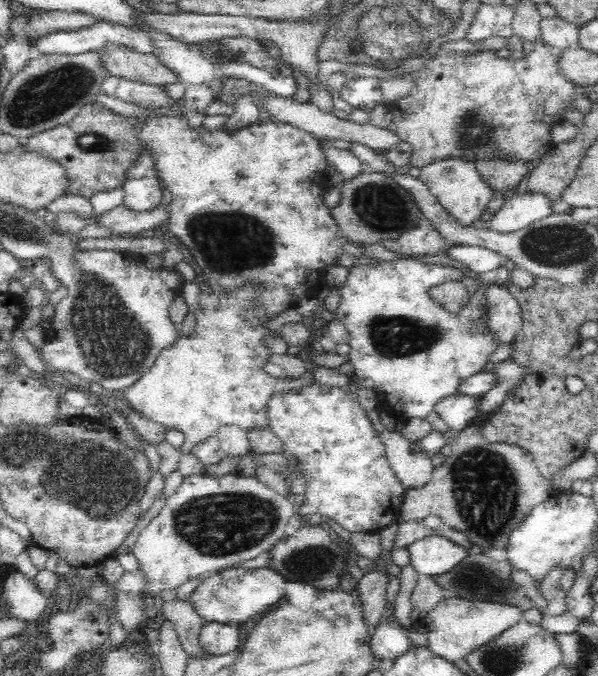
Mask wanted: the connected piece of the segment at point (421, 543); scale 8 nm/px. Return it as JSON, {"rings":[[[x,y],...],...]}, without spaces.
{"rings":[[[431,532],[428,536],[409,544],[411,564],[419,574],[438,575],[450,572],[469,554],[458,543]]]}

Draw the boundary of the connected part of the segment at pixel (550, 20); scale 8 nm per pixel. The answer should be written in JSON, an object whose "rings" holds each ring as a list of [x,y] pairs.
{"rings":[[[547,17],[541,22],[541,39],[558,51],[567,48],[582,50],[580,29],[582,25],[559,17]]]}

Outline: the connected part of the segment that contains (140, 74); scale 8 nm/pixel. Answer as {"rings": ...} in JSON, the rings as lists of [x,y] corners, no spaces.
{"rings":[[[111,43],[93,51],[98,55],[98,63],[114,76],[129,81],[146,82],[147,84],[170,84],[178,76],[166,68],[154,55],[143,55],[132,51],[124,45]]]}

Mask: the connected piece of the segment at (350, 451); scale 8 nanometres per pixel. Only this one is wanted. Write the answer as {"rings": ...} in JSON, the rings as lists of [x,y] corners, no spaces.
{"rings":[[[312,384],[300,394],[284,394],[270,400],[270,426],[277,432],[280,441],[284,441],[288,455],[294,455],[298,464],[309,474],[309,485],[305,494],[306,502],[297,515],[320,513],[331,522],[350,532],[378,532],[391,522],[398,522],[401,514],[401,501],[404,494],[394,471],[390,469],[385,447],[372,427],[366,412],[356,398],[349,392],[338,388],[331,390],[326,386]]]}

